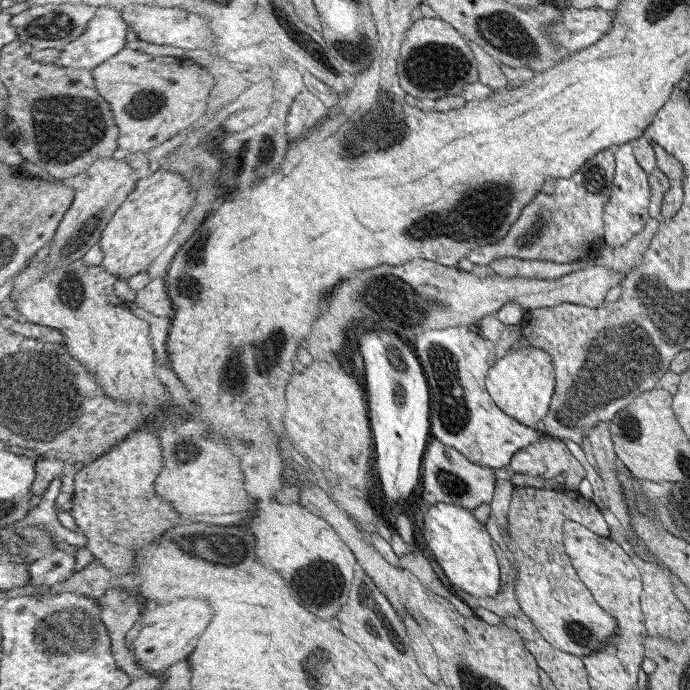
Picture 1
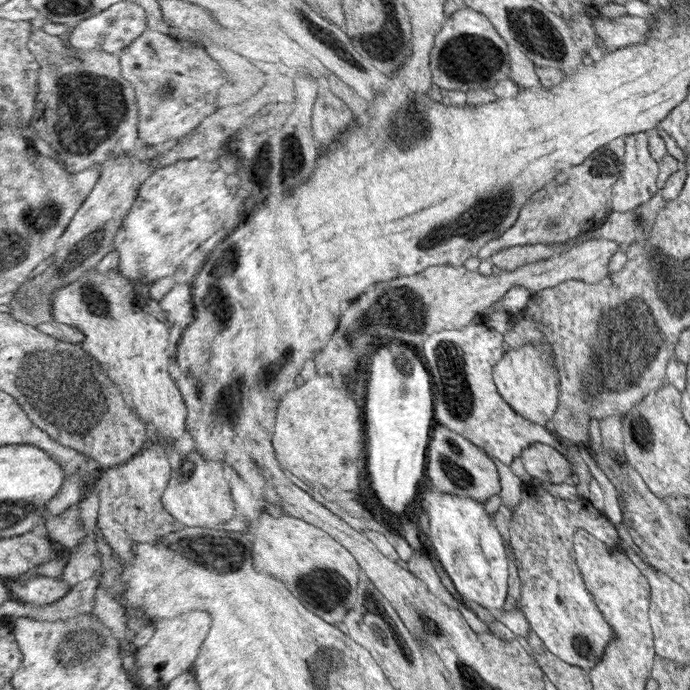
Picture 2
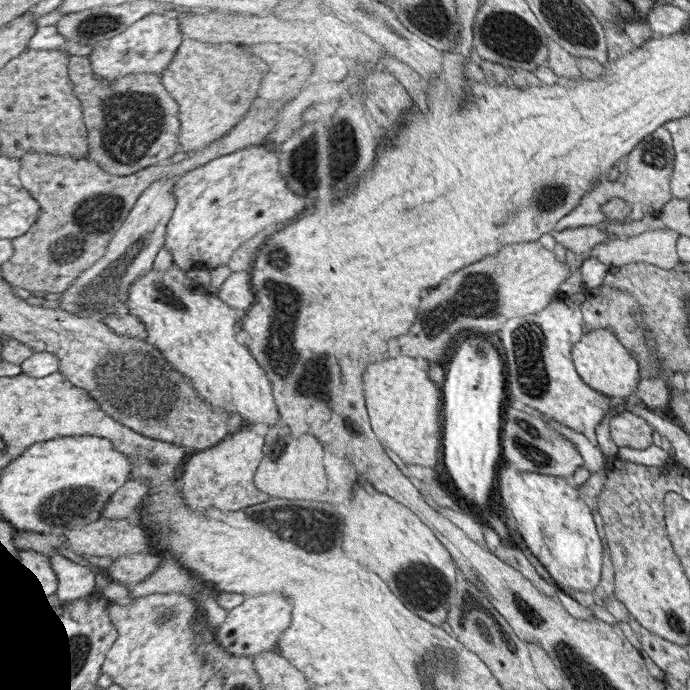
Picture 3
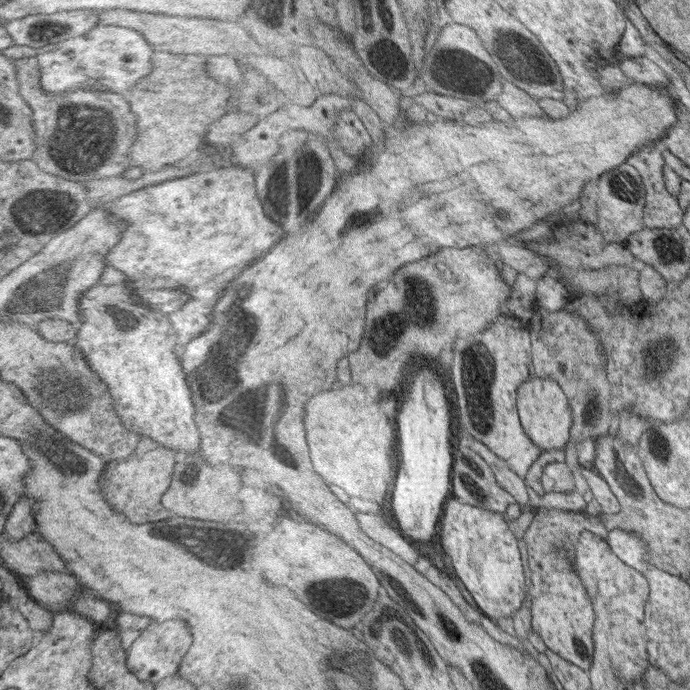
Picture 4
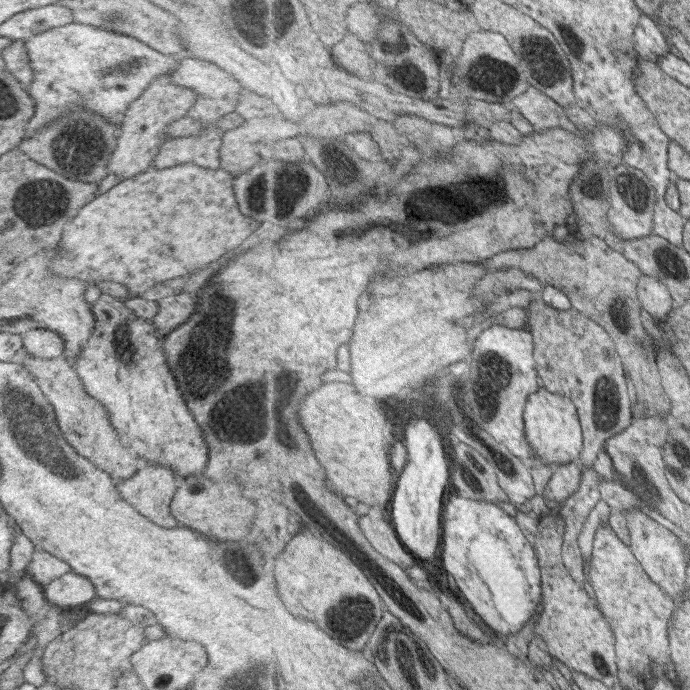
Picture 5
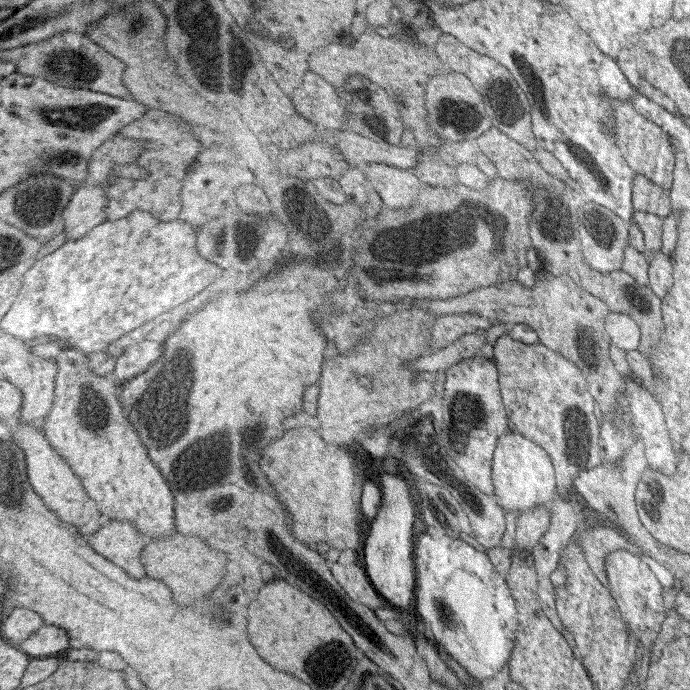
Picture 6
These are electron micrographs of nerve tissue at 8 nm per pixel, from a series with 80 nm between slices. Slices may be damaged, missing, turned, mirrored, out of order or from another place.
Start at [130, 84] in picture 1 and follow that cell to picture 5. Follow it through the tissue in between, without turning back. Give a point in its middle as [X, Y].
[140, 135]

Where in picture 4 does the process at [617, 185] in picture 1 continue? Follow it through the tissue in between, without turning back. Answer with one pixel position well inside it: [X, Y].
[663, 212]

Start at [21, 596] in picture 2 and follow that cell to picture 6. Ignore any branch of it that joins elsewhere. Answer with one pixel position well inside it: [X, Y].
[47, 640]

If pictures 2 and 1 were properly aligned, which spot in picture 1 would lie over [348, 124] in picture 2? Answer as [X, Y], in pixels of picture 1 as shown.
[328, 126]

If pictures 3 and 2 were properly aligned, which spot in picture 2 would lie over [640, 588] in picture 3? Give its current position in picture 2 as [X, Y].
[551, 615]

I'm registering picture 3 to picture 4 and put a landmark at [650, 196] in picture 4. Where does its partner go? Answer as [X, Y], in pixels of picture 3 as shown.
[687, 163]

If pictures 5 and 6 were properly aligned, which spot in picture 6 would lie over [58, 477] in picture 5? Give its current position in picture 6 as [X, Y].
[26, 527]

